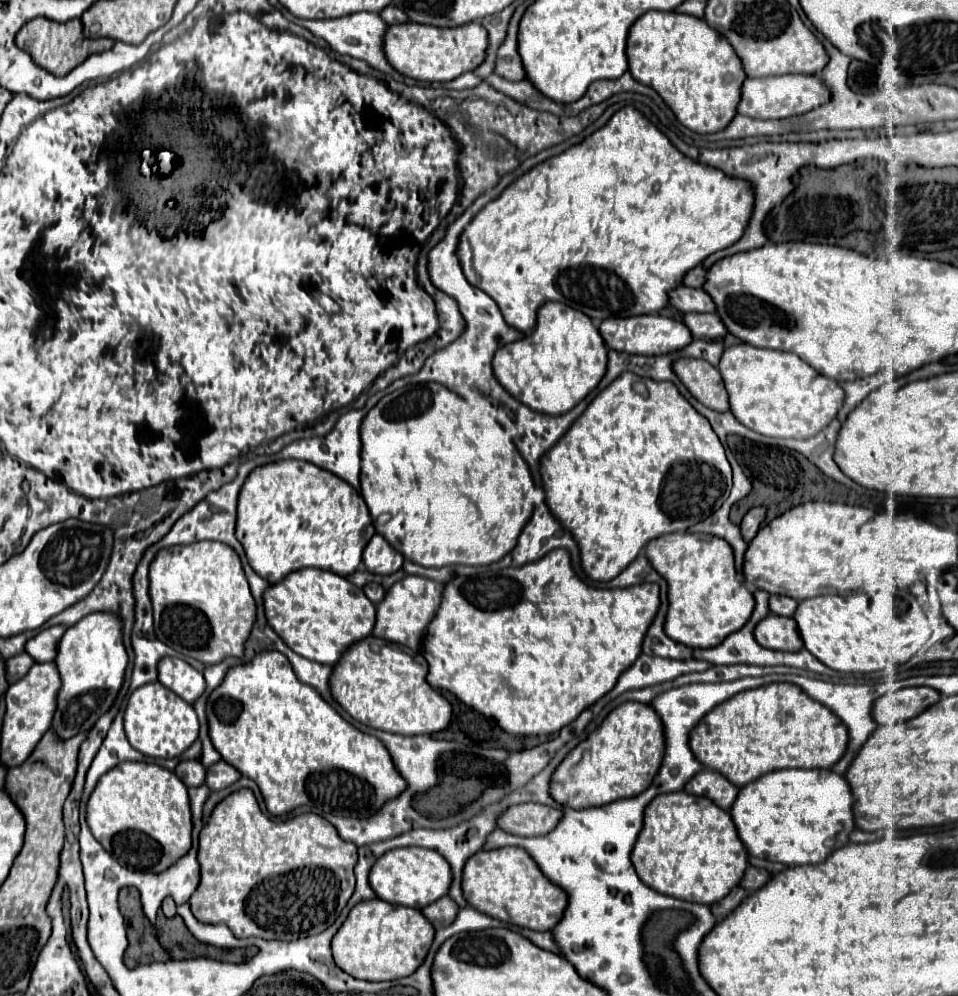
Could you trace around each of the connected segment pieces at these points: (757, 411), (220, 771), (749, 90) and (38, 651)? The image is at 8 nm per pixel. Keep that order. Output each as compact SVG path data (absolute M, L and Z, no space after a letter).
M750 344L728 346L720 356L718 370L720 370L722 382L726 386L728 404L730 404L730 412L734 414L734 418L740 424L744 424L746 428L750 428L758 434L764 434L764 436L810 438L810 436L818 434L822 428L826 428L830 424L830 420L836 418L836 414L844 402L844 392L840 390L838 382L818 374L816 370L812 370L812 366L804 364L804 360L800 360L796 354L790 354L790 352L764 350L764 348L756 348Z
M220 760L216 764L212 764L210 768L206 768L206 778L204 778L204 784L216 792L216 790L222 790L230 784L234 784L236 780L240 778L240 772L236 768L232 768L228 762Z
M790 74L790 76L766 76L766 78L746 78L742 82L742 94L738 102L738 114L760 118L760 120L776 120L788 118L796 114L804 114L828 100L828 90L814 76Z
M66 626L46 628L28 640L24 650L34 658L34 662L40 662L40 664L52 662L56 658L56 648L58 648L58 642L64 632L66 632Z

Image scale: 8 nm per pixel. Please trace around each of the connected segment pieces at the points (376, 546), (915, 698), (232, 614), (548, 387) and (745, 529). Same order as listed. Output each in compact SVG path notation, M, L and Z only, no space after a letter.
M374 534L362 552L362 564L372 574L394 574L402 568L402 562L402 554L392 550L392 546L388 546L380 534Z
M904 688L898 692L888 692L874 700L872 718L876 724L896 724L916 714L924 712L928 706L936 704L940 694L932 688Z
M212 540L162 548L150 564L150 600L156 636L182 656L210 666L226 656L240 658L256 620L256 604L238 554Z
M546 302L538 308L536 328L522 340L496 350L492 370L500 386L530 410L558 416L572 410L606 372L608 348L586 314L560 302Z
M760 506L748 510L748 514L746 514L746 516L742 518L742 522L740 522L740 534L742 534L744 542L750 542L750 540L756 536L756 530L760 528L764 516L766 516L766 510L760 508Z

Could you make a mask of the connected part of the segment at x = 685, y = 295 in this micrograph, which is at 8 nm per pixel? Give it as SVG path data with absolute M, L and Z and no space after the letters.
M678 286L678 290L674 288L672 294L668 294L668 306L683 313L714 312L708 294L704 294L700 288L686 288L686 286Z

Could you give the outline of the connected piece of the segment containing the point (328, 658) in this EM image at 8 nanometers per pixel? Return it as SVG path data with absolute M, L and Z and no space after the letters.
M318 568L290 572L278 584L268 586L264 592L264 614L288 648L308 660L328 666L334 666L352 642L372 634L376 622L376 608L360 588L344 576Z

